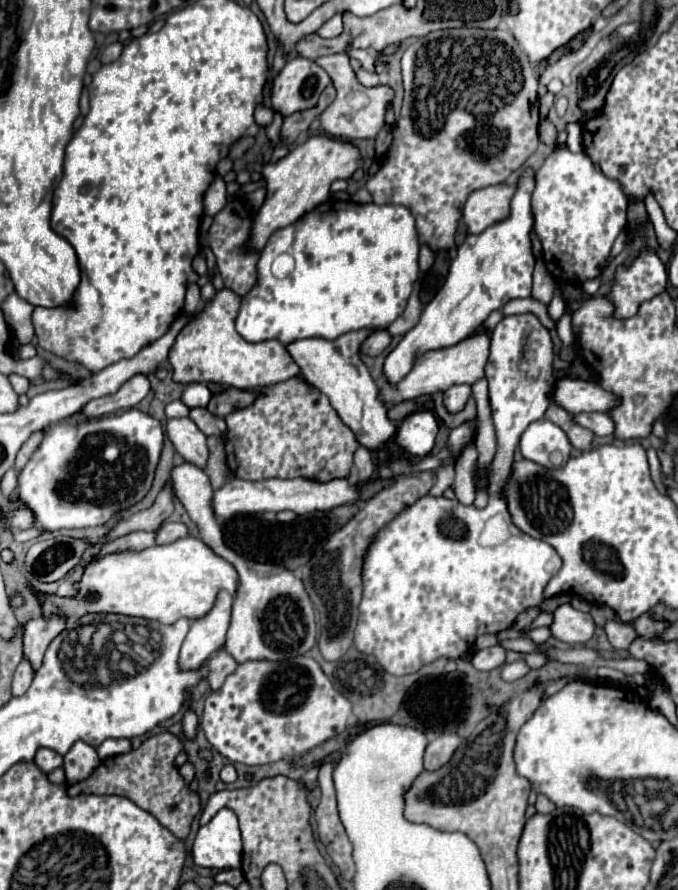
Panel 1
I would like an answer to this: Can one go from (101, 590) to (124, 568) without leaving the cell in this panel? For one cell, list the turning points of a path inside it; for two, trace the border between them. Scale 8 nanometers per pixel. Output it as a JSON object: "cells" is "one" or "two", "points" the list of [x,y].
{"cells":"one","points":[[109,577]]}

